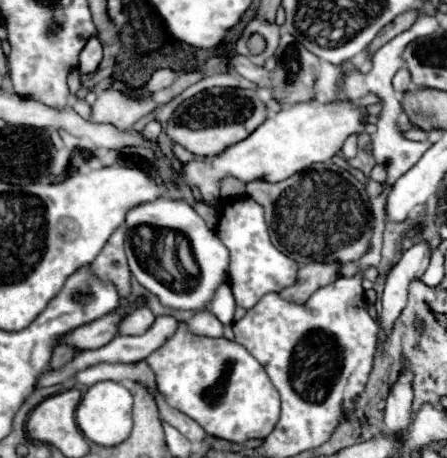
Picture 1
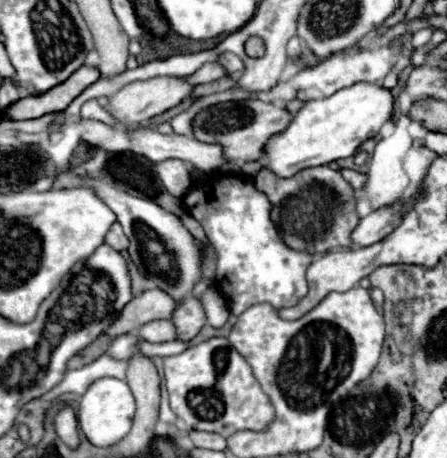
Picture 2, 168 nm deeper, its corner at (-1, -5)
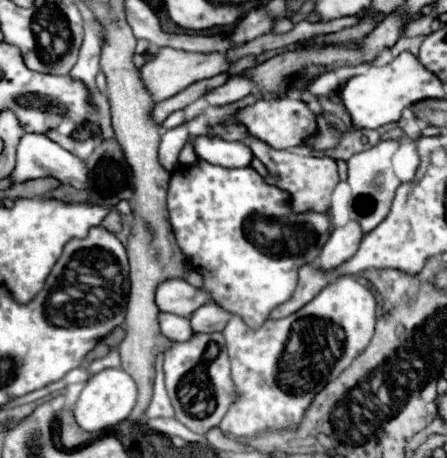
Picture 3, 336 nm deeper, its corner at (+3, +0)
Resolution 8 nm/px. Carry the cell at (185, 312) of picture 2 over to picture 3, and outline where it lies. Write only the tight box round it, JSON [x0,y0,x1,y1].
[190,303,230,333]

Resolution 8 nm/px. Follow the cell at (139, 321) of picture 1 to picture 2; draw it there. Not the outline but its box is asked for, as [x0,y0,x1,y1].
[138,320,176,342]

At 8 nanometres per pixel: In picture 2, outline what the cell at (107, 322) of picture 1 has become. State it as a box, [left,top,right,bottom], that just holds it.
[106,288,178,338]

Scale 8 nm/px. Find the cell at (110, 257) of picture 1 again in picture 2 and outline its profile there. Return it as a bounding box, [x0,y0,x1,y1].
[106,222,128,252]

